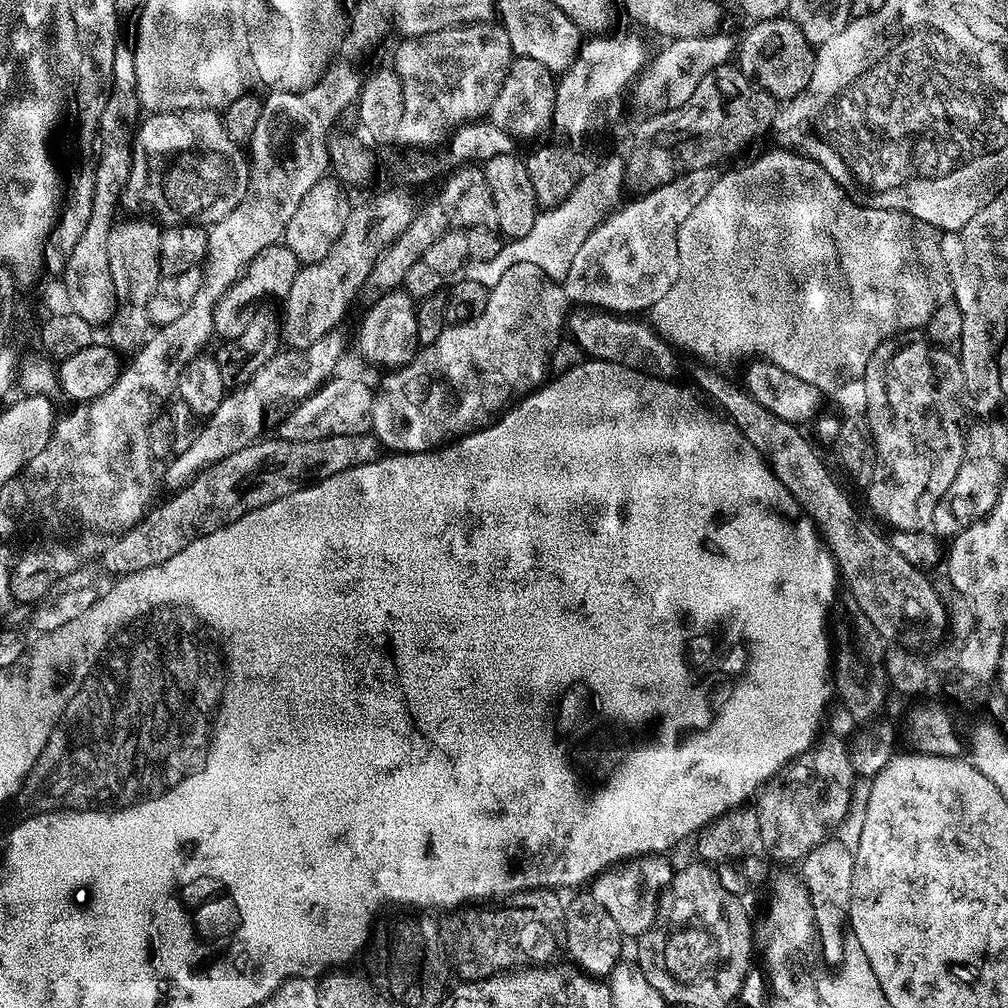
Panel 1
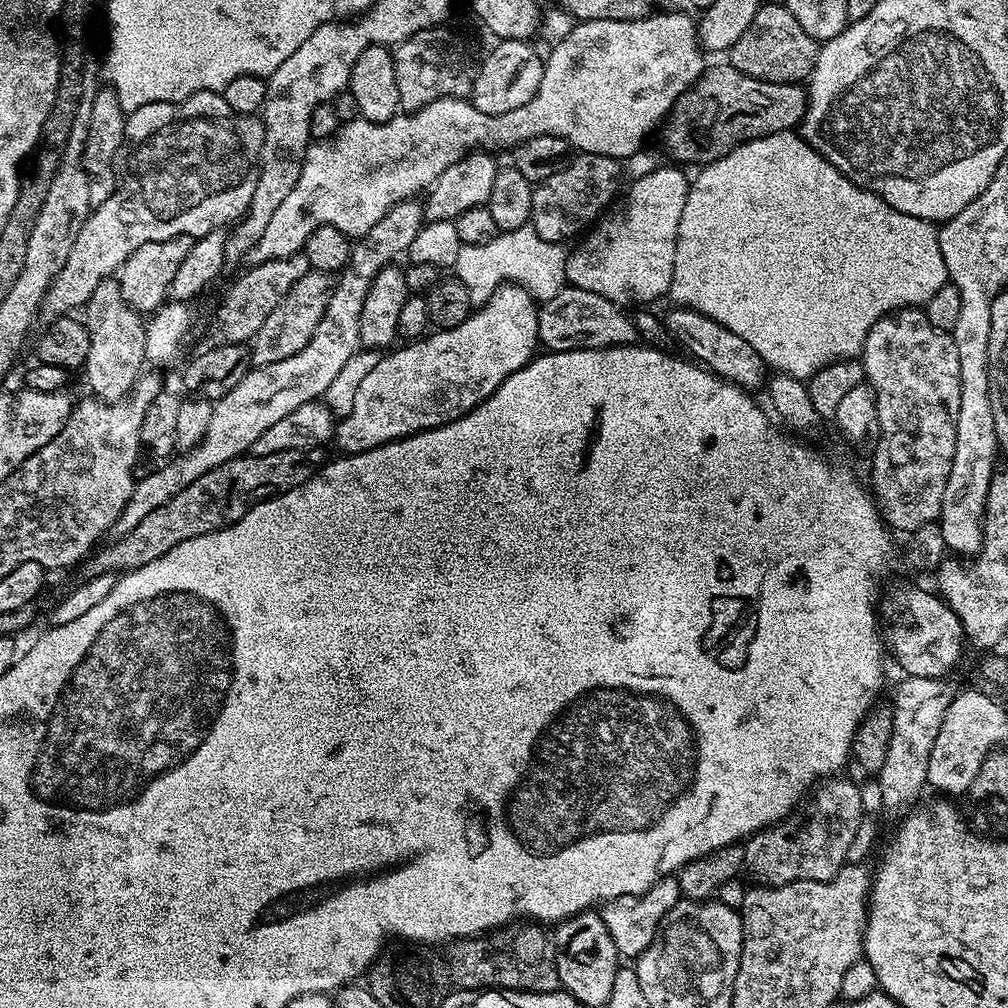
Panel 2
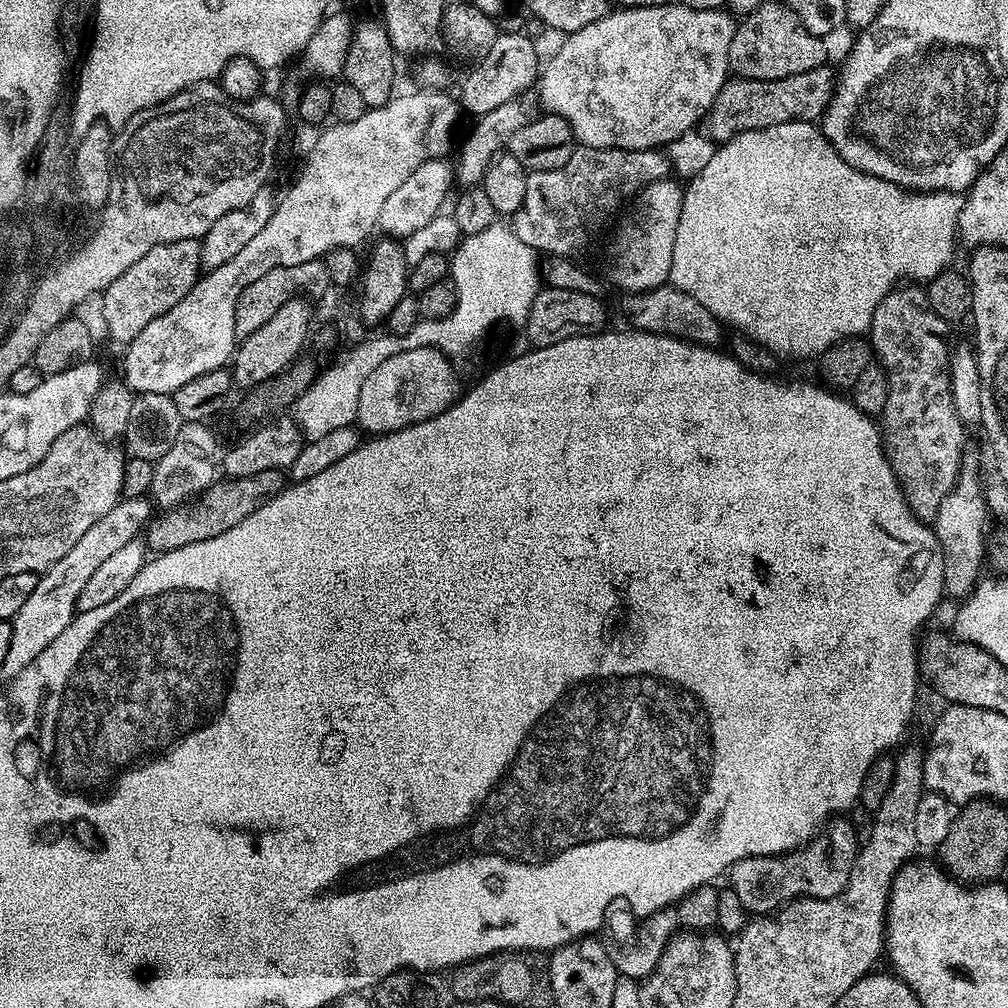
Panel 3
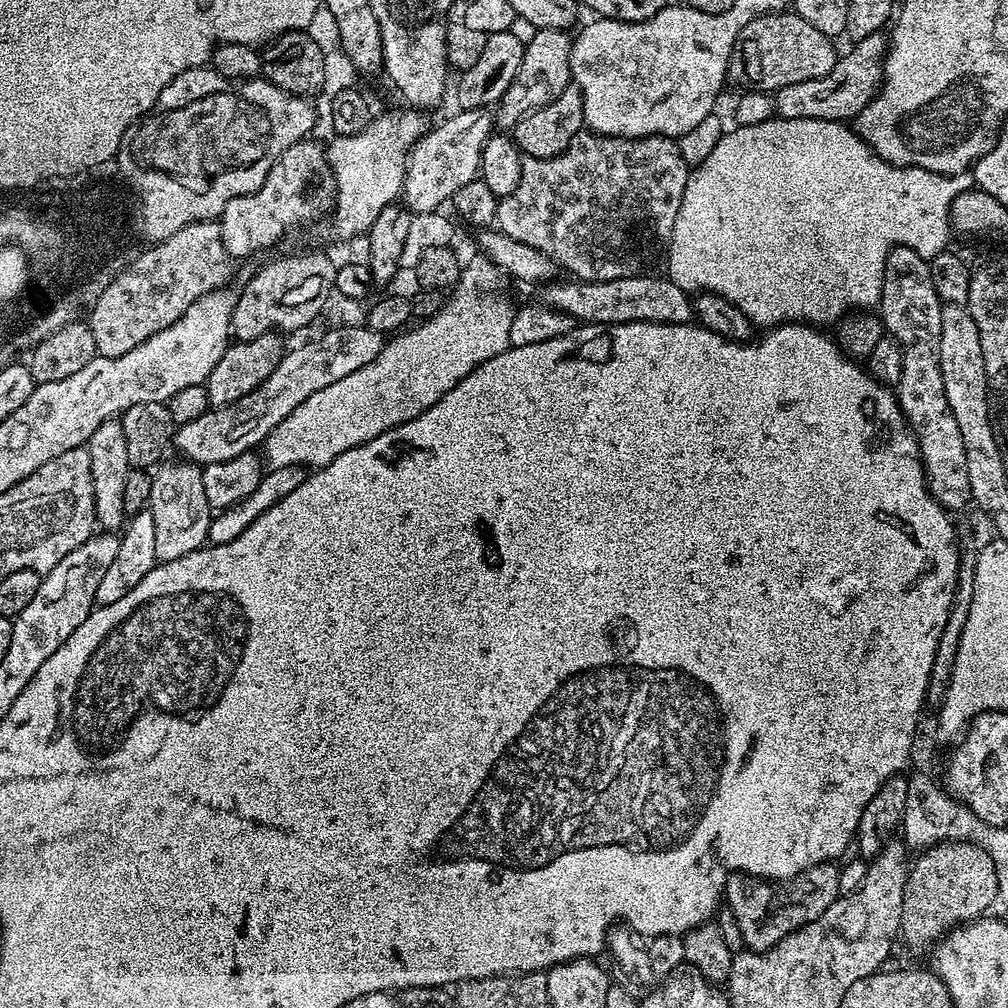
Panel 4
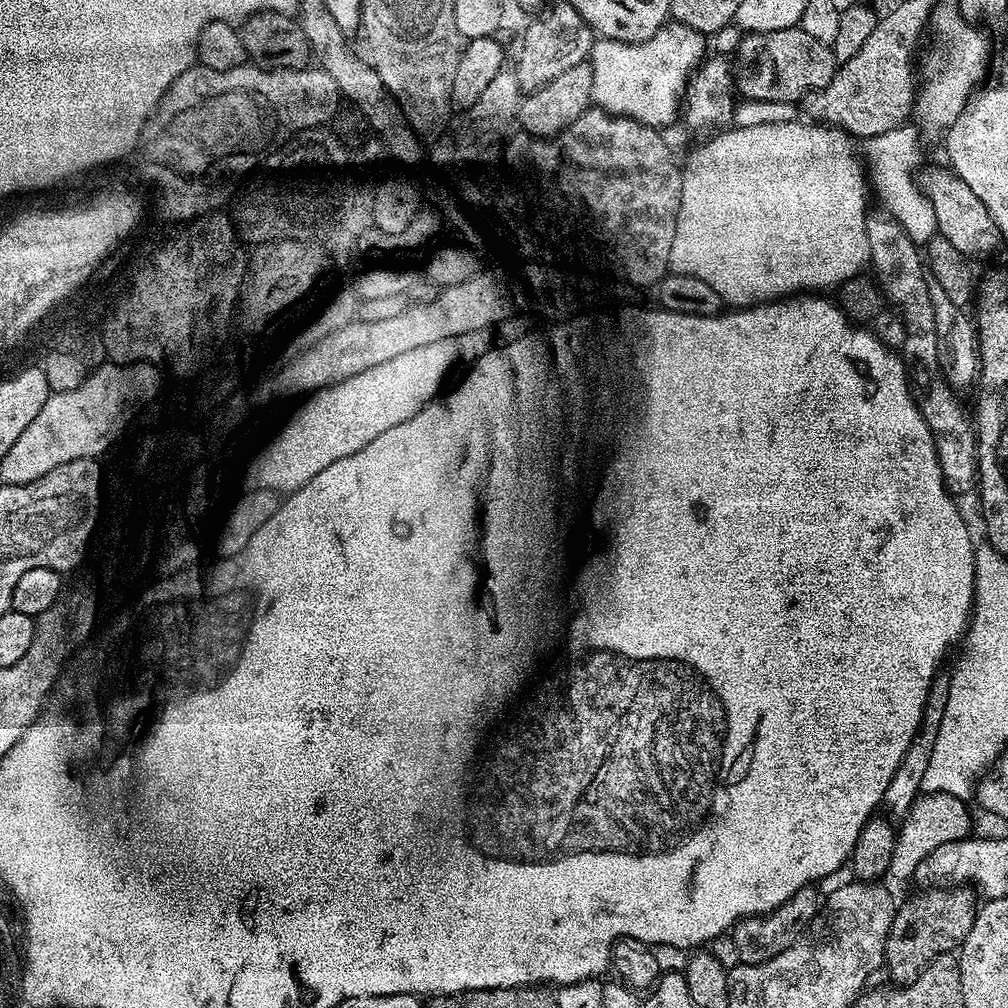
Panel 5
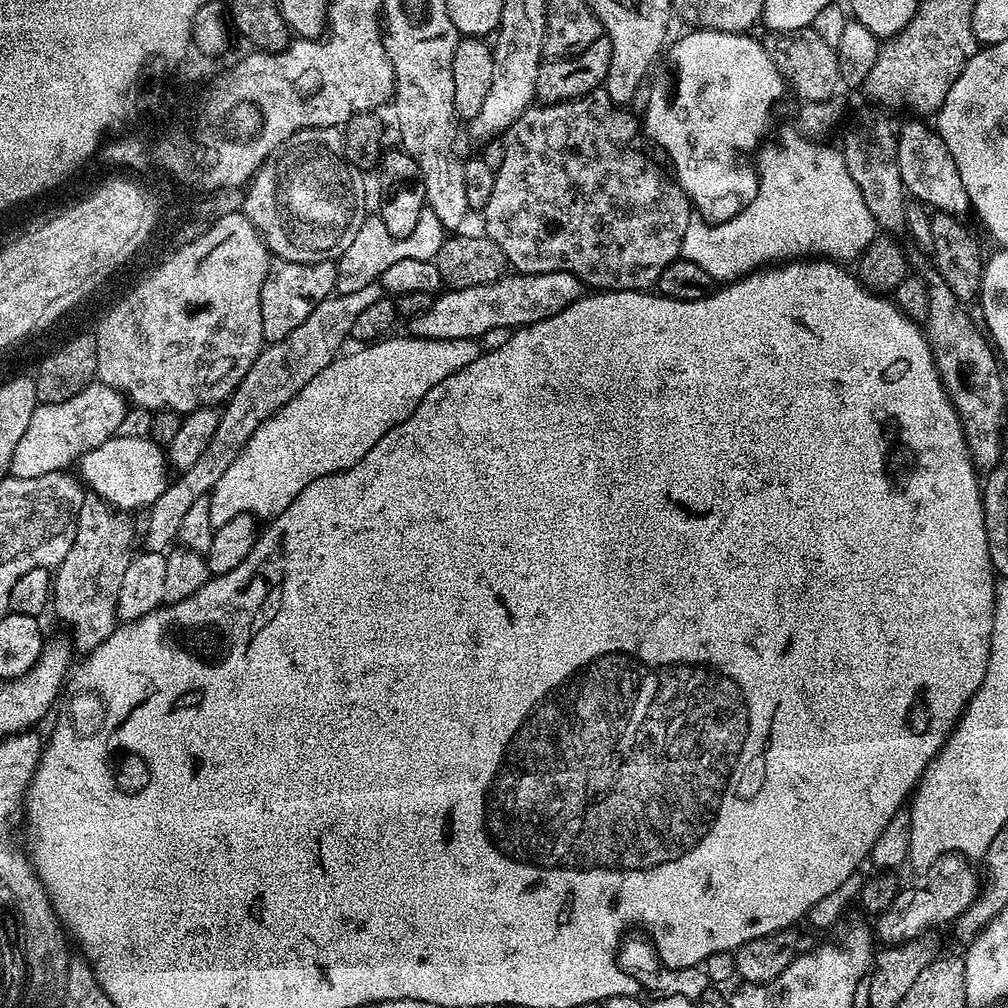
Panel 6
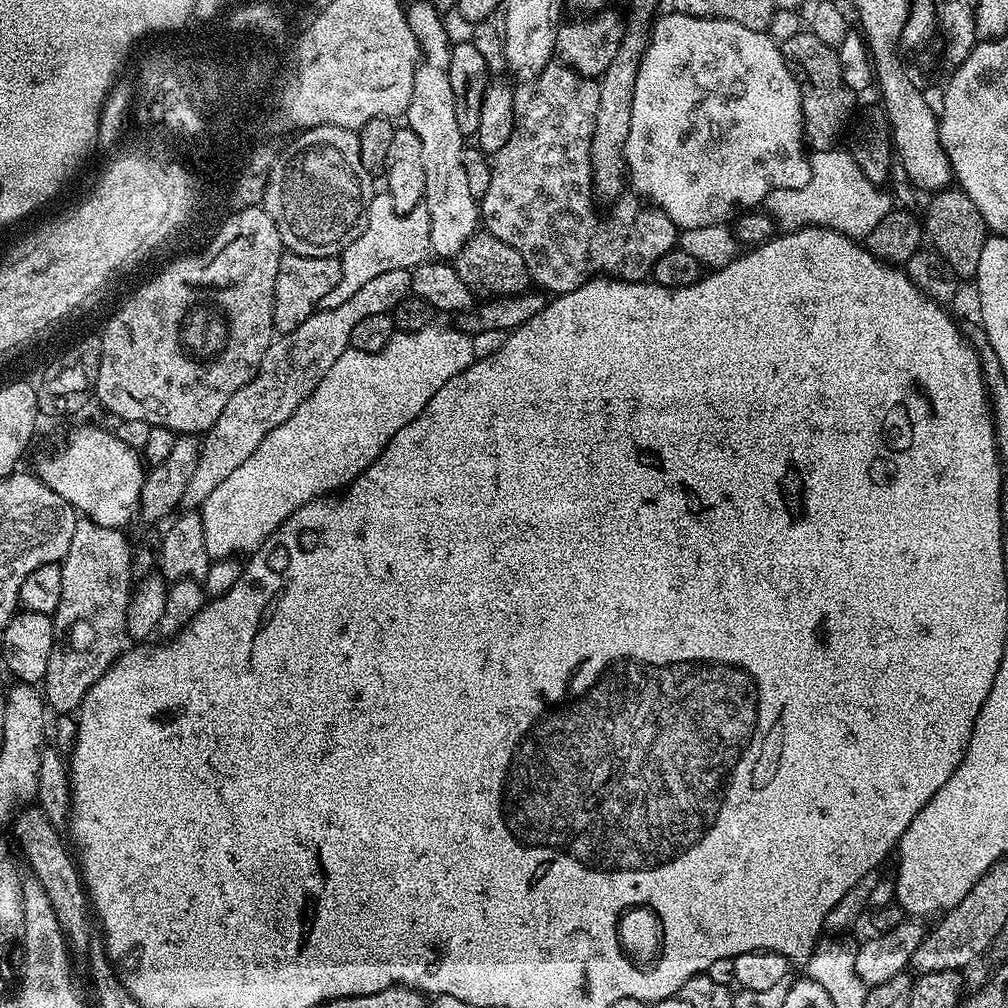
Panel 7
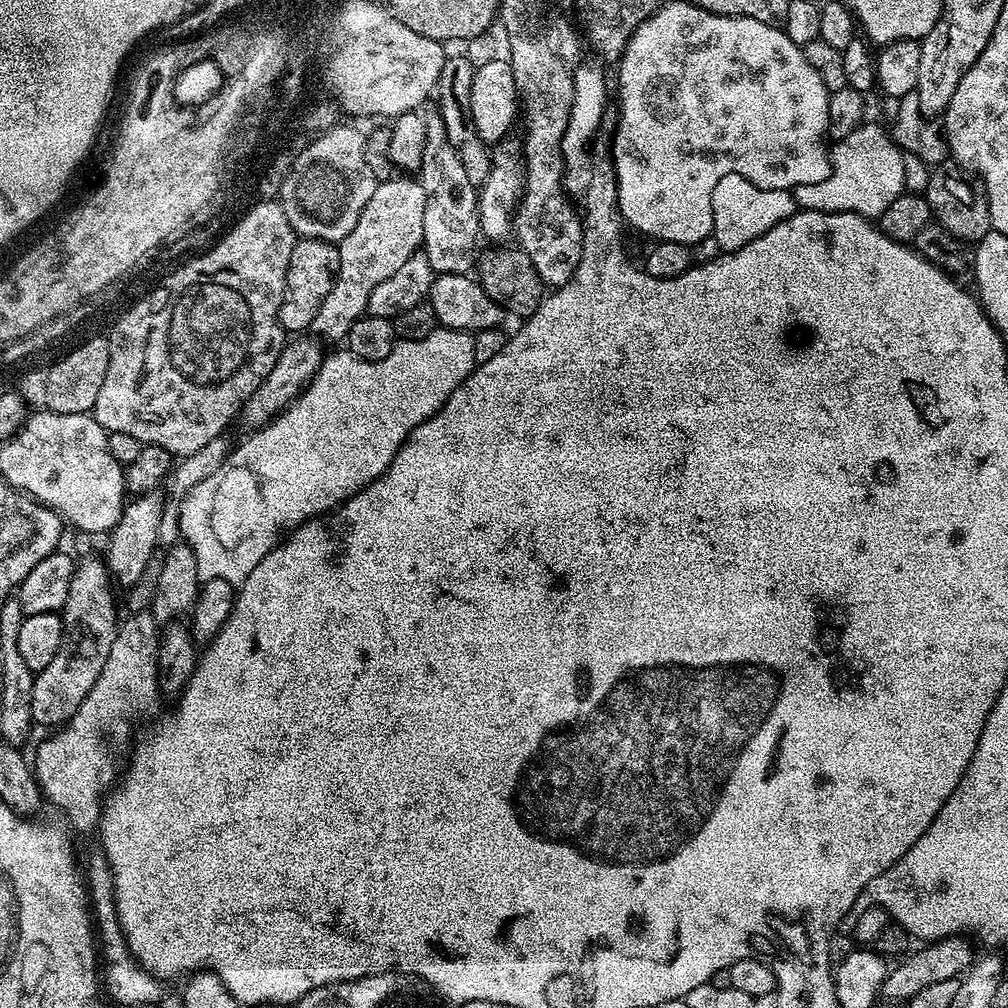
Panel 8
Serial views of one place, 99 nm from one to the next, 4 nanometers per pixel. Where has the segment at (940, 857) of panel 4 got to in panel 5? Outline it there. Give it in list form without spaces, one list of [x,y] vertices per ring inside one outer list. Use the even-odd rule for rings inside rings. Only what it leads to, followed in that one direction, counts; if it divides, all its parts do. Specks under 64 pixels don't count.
[[[933,887],[921,891],[921,896],[914,897],[906,904],[899,905],[884,951],[884,968],[893,985],[913,984],[916,975],[927,964],[934,962],[934,958],[955,953],[964,943],[966,934],[970,934],[970,926],[974,926],[978,907],[978,900],[966,891]]]

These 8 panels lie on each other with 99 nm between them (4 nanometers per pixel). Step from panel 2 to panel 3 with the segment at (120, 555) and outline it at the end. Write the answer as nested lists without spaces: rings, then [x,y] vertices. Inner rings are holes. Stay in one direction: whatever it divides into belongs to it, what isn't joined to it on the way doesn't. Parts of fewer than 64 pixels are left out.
[[[281,469],[264,470],[262,474],[250,474],[250,478],[217,479],[205,492],[195,500],[181,504],[178,508],[161,511],[147,525],[146,543],[149,553],[159,554],[178,550],[182,546],[190,546],[194,542],[206,542],[206,538],[218,538],[218,534],[226,534],[230,526],[238,526],[242,518],[254,514],[258,506],[266,506],[270,498],[274,498],[286,486],[286,476]]]

